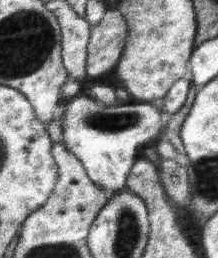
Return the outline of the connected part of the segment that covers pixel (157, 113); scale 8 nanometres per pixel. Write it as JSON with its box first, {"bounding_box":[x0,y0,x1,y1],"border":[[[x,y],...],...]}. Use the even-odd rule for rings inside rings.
{"bounding_box":[58,91,169,195],"border":[[[83,91],[59,103],[58,118],[62,119],[62,139],[66,150],[81,163],[96,186],[110,190],[110,195],[124,190],[125,178],[136,161],[136,149],[163,133],[169,115],[152,102],[119,103],[107,106]]]}

